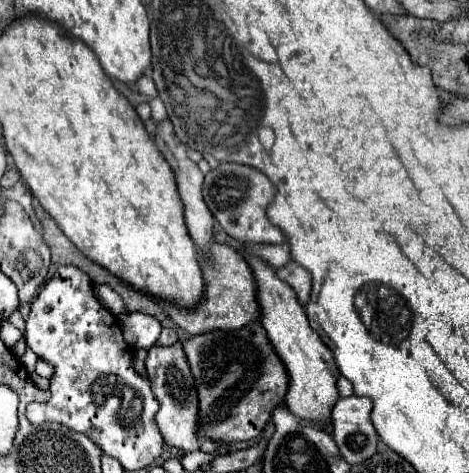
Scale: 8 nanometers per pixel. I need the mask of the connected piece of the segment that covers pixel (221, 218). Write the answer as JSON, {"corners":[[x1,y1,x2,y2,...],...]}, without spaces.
{"corners":[[220,163,218,169,210,171,204,179,204,201,214,213,220,227,236,241,244,245,252,243,282,243,284,235,266,217,266,207,274,197,274,187,268,177,262,177,256,169,234,163]]}

